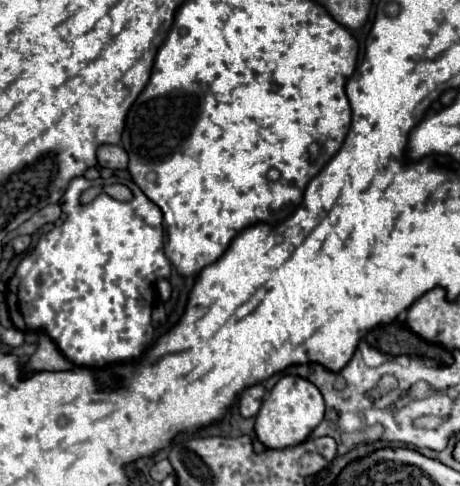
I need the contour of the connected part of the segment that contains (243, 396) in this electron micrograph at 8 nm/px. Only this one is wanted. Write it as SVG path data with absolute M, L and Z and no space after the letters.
M252 385L248 389L244 389L240 393L240 401L238 401L238 411L242 417L254 417L260 409L262 397L264 397L264 387L262 385Z

